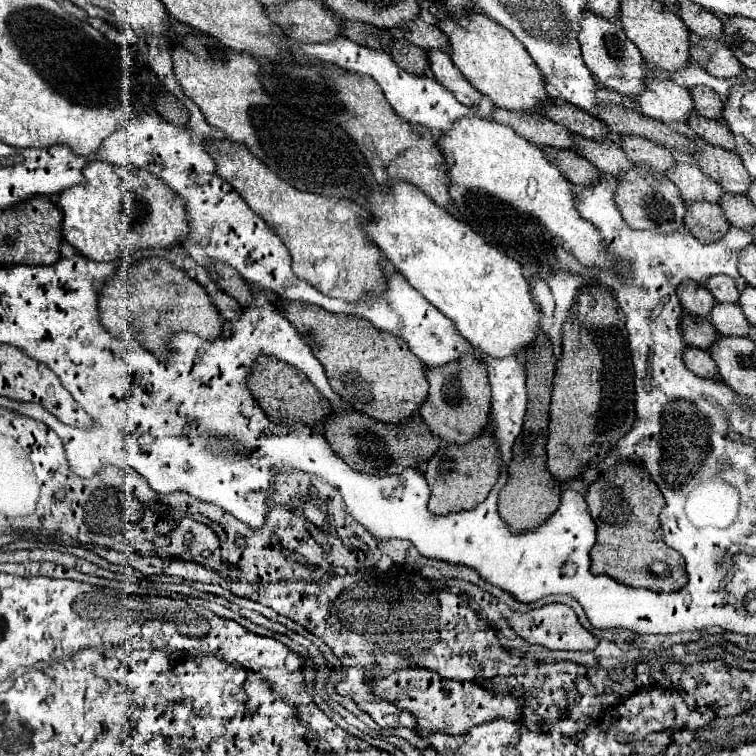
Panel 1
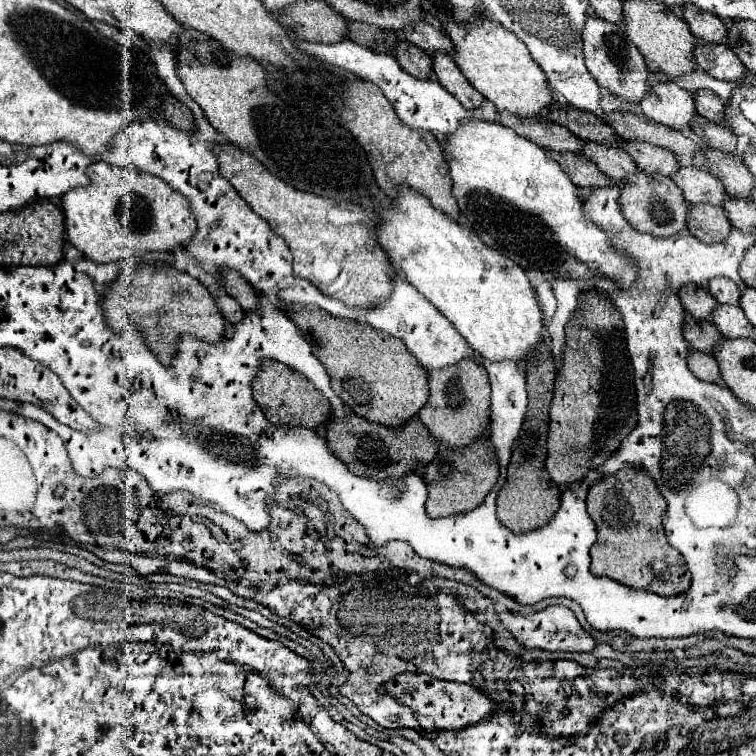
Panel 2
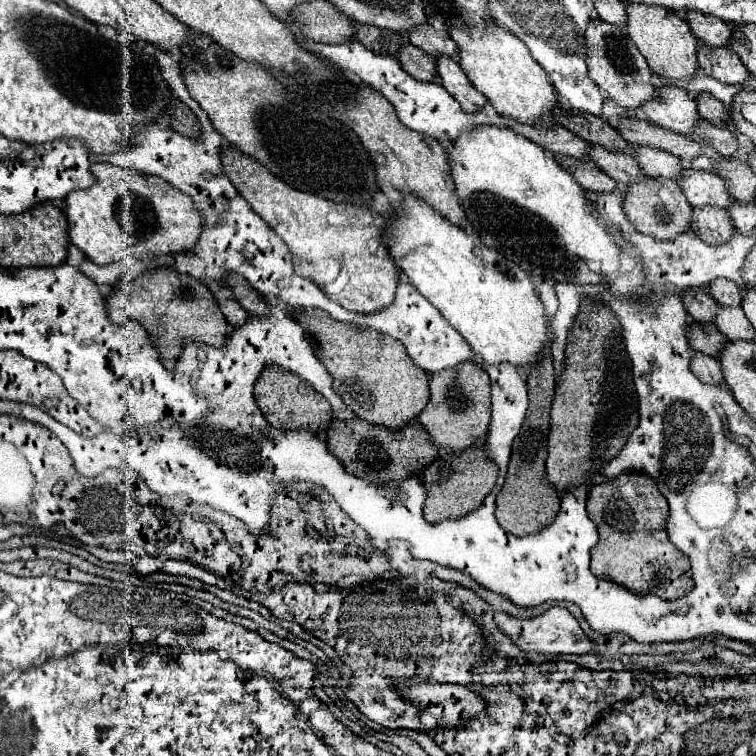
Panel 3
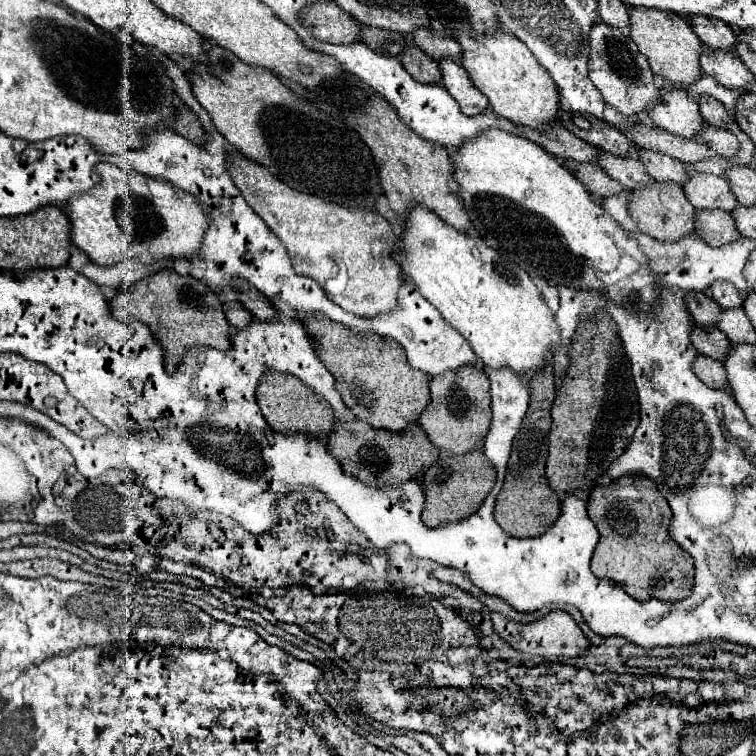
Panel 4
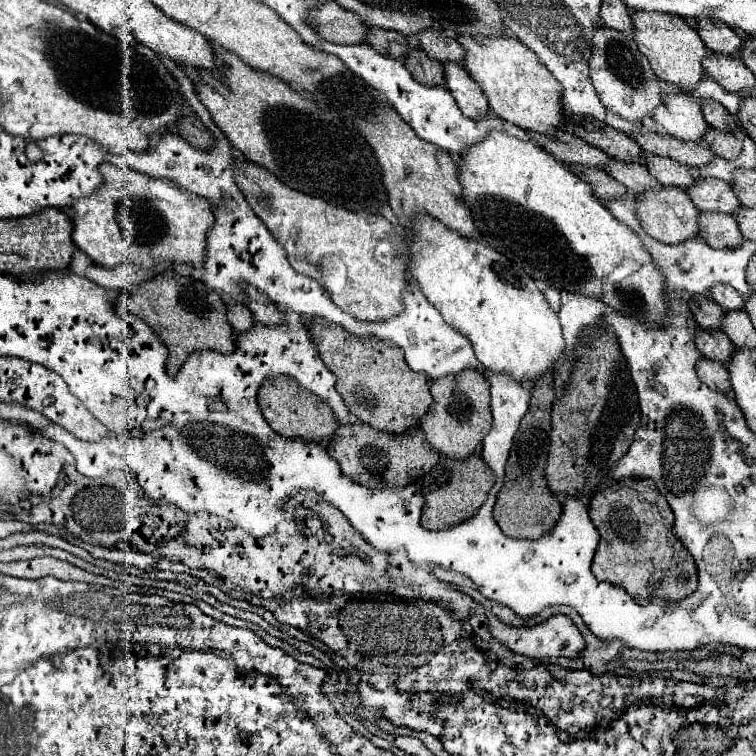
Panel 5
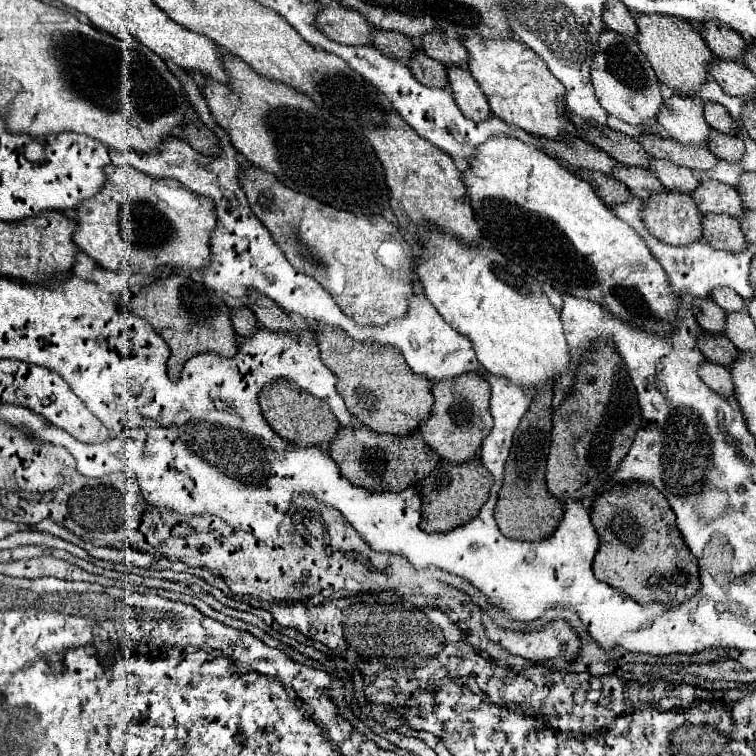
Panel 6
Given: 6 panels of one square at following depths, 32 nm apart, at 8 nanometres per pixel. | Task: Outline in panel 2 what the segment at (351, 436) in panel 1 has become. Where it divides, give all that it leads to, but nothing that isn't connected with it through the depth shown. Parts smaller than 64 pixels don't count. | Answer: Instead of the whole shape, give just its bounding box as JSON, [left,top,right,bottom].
[326,414,440,480]

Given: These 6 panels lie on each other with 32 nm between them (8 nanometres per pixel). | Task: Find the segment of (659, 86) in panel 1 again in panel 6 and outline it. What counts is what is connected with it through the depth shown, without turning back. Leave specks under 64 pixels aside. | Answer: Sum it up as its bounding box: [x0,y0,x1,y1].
[656,94,710,144]

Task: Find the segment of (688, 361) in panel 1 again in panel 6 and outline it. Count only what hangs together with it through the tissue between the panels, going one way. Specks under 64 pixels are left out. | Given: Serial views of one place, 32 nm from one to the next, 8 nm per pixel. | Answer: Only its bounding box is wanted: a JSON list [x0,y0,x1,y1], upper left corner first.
[700,360,734,396]

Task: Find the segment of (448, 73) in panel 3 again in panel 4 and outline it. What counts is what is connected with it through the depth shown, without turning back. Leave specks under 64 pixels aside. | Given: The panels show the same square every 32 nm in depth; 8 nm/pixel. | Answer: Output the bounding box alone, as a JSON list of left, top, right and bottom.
[440,60,488,116]

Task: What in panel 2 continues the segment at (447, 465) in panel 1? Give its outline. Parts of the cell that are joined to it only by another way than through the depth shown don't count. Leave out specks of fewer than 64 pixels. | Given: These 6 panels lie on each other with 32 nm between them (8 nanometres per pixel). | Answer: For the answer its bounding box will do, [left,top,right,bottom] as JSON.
[424,438,500,518]

